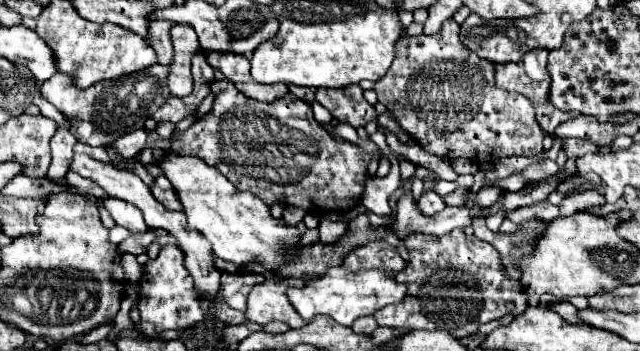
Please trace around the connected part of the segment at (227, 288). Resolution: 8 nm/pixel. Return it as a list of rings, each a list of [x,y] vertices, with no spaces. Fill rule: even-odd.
[[[222,273],[222,285],[218,291],[218,301],[228,303],[232,309],[238,309],[244,313],[248,293],[252,291],[254,285],[262,283],[264,275],[238,275],[238,273]]]

